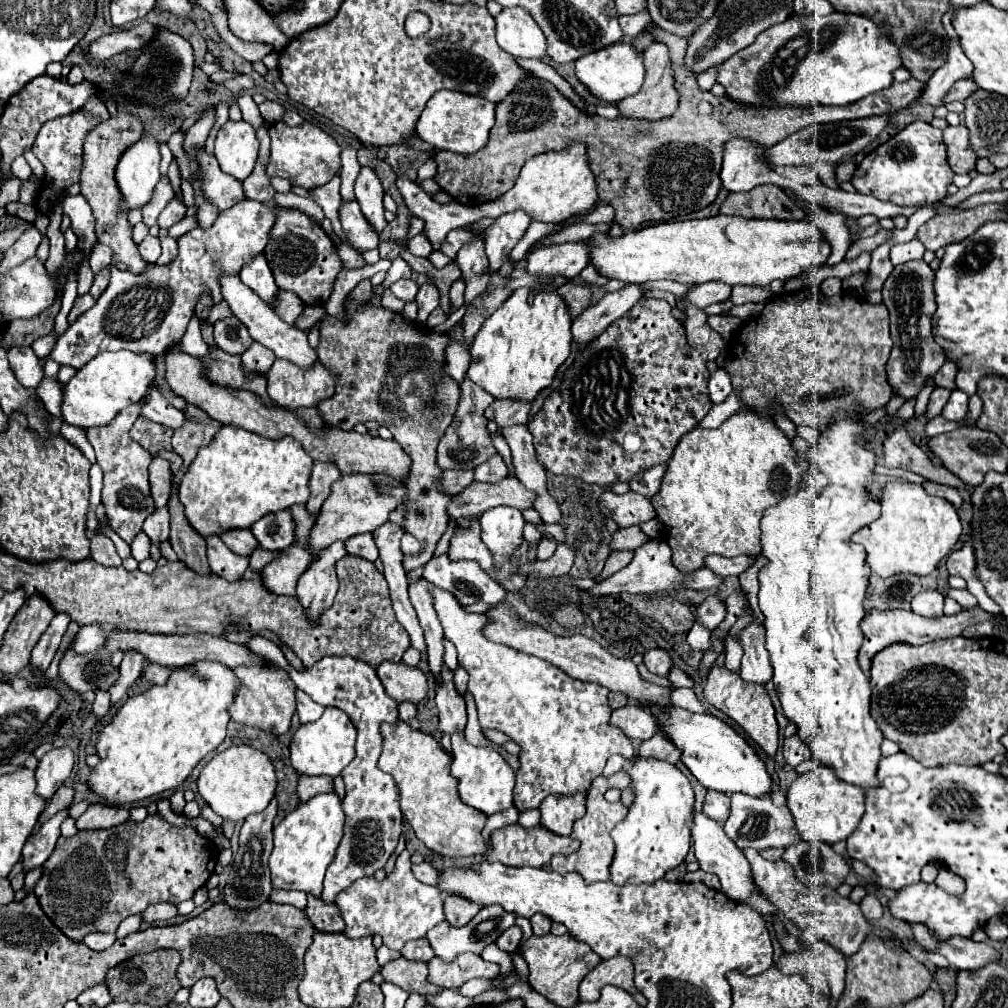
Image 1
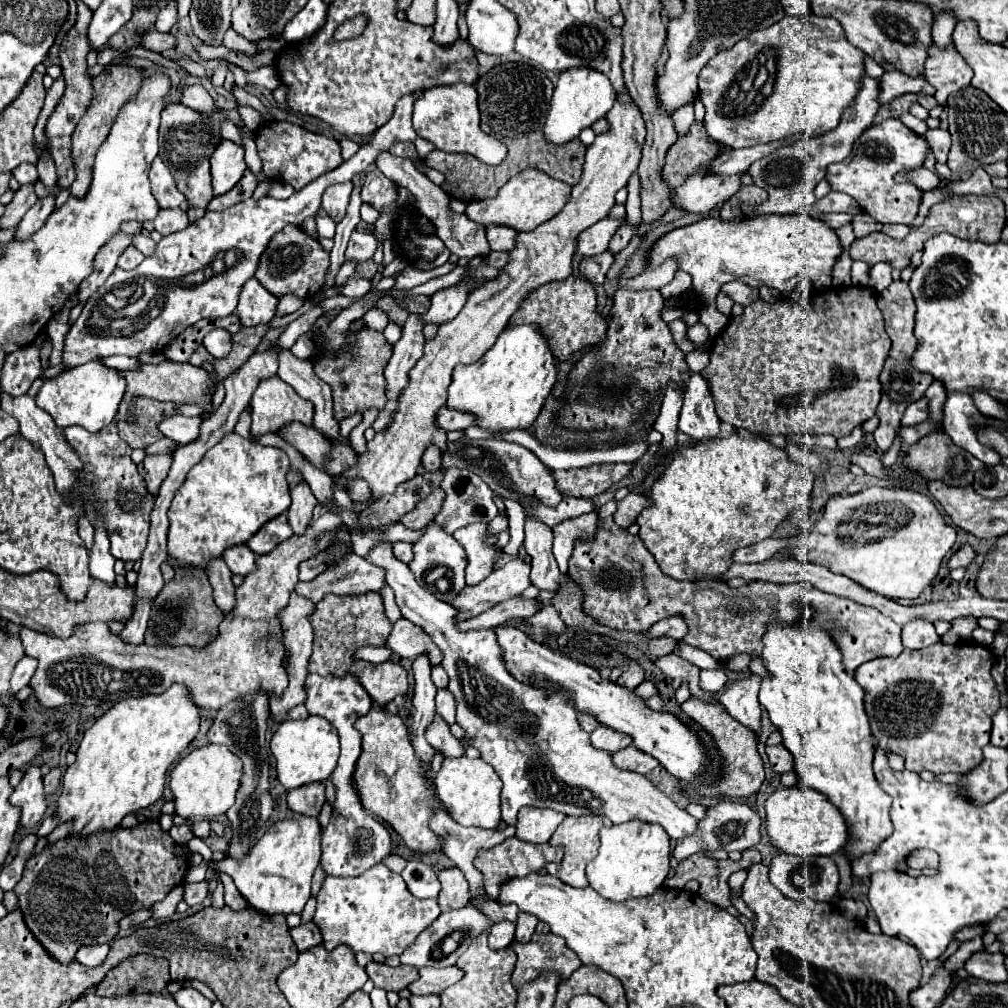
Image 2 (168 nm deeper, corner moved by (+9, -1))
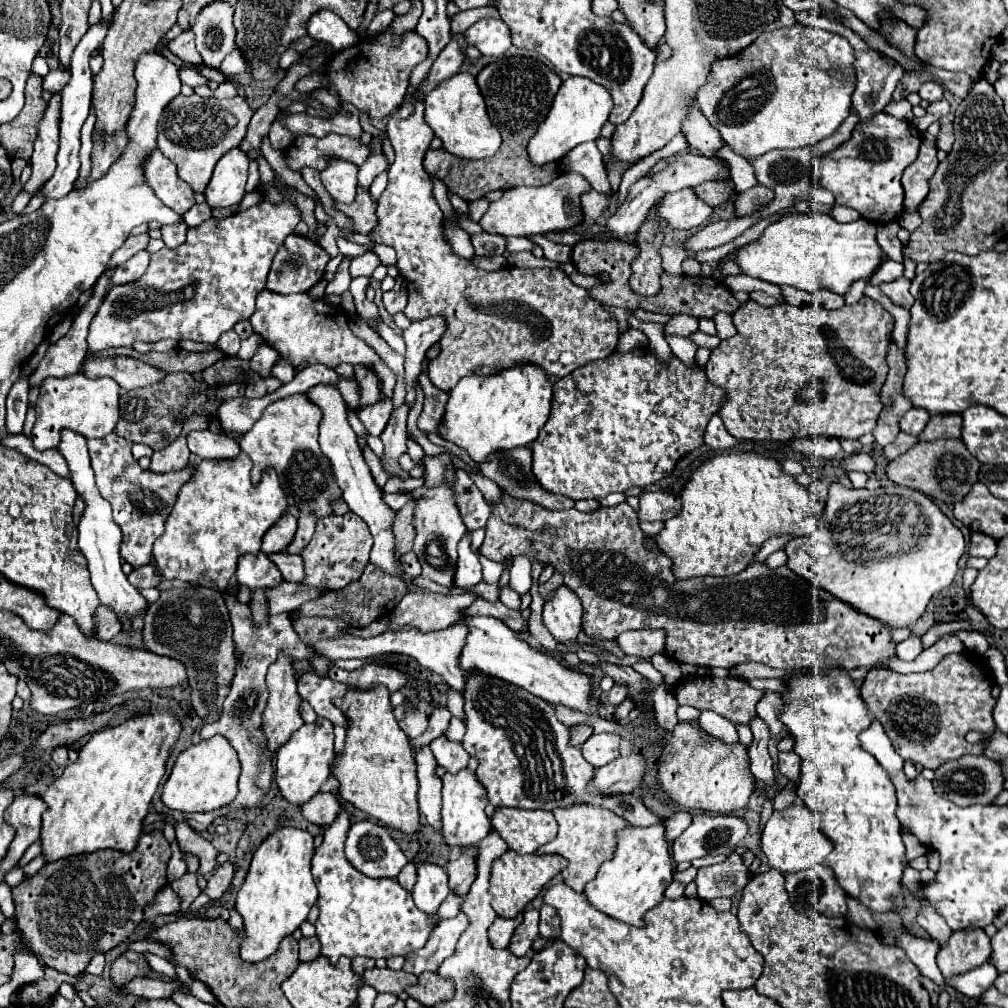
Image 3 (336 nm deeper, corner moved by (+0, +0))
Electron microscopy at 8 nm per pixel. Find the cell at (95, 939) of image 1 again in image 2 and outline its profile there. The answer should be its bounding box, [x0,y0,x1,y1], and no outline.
[76,943,110,967]

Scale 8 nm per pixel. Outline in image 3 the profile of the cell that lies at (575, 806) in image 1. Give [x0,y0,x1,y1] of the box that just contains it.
[491,808,557,854]

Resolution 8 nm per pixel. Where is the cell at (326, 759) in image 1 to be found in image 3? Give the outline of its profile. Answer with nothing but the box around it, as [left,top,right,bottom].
[275,718,335,806]

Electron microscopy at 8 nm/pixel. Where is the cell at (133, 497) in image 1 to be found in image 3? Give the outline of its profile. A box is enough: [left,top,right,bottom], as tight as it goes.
[87,432,195,568]

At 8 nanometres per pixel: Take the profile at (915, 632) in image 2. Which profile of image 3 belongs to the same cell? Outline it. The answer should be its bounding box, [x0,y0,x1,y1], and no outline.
[895,636,923,660]

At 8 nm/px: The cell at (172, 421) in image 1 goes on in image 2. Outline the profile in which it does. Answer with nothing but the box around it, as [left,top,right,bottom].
[158,415,202,445]

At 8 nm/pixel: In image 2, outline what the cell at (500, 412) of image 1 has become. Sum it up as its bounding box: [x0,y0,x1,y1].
[438,407,476,431]

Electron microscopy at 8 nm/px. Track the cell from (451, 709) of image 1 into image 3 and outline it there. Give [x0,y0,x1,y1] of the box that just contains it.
[429,736,469,774]

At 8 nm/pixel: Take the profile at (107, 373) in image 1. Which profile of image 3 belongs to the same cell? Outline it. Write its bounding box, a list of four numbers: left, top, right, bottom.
[31,374,119,450]

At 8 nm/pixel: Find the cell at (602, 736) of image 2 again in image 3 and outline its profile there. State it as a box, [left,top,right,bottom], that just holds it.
[581,734,619,768]

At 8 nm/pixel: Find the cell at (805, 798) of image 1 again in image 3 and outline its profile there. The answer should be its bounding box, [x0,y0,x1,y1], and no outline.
[761,797,831,874]

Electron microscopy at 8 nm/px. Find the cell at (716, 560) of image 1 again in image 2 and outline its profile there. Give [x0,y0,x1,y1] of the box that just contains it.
[734,485,956,599]

